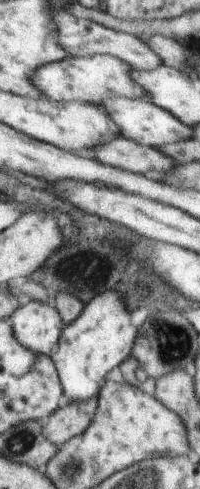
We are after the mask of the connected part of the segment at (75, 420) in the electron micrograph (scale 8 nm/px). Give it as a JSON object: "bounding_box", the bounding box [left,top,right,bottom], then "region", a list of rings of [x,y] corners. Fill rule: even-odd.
{"bounding_box":[43,397,98,447],"region":[[[98,397],[72,401],[58,408],[44,423],[43,433],[52,444],[59,447],[75,436],[80,436],[93,421]]]}

